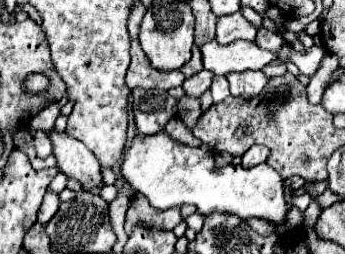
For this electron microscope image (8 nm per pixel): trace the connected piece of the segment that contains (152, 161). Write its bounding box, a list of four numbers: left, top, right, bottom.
[121,133,291,225]

